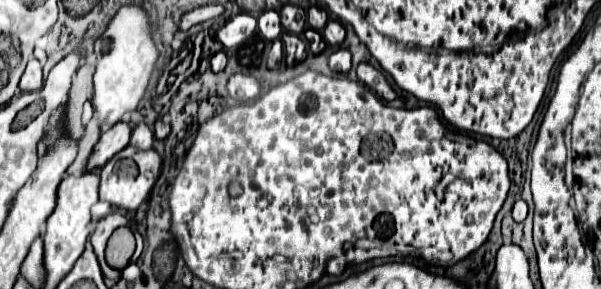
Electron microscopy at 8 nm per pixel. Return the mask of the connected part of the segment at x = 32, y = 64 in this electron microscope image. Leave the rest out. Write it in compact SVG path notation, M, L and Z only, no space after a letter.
M31 58L27 62L27 68L21 76L21 82L19 82L19 88L29 92L29 90L39 90L43 86L43 72L41 72L41 64L37 58Z

